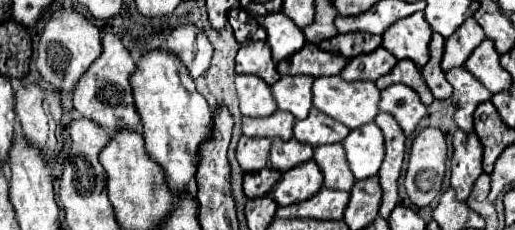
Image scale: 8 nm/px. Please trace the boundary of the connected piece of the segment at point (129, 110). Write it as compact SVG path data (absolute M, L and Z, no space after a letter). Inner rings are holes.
M113 33L103 35L103 51L93 61L93 65L85 71L85 75L77 81L73 89L73 107L87 119L99 123L109 131L119 129L137 129L139 127L139 113L135 109L129 75L135 71L135 63L129 51L123 47L121 39Z

